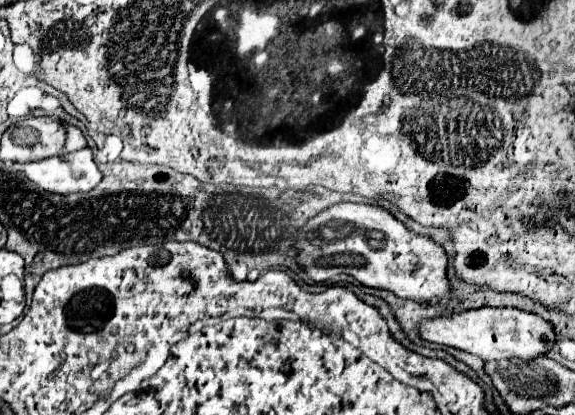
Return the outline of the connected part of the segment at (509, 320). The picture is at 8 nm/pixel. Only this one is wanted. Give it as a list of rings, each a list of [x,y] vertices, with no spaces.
[[[479,307],[463,313],[453,313],[447,317],[425,319],[419,325],[419,337],[429,343],[447,345],[453,349],[461,349],[481,357],[483,361],[501,361],[501,359],[535,359],[545,355],[557,341],[551,323],[535,313],[527,313],[521,309],[497,309],[497,307]]]

